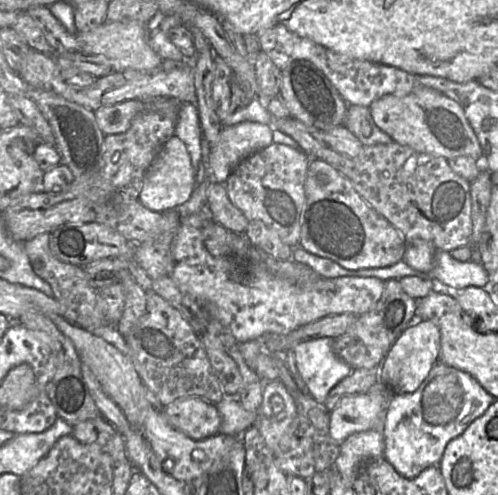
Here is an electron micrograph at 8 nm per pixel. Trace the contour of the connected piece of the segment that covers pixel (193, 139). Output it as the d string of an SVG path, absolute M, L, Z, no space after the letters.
M182 103L174 135L186 145L195 177L201 159L201 127L196 105Z

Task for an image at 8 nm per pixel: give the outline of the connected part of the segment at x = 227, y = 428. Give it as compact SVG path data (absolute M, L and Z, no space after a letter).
M226 395L216 404L221 417L219 433L232 436L241 436L250 426L255 424L258 411L245 410L237 398Z

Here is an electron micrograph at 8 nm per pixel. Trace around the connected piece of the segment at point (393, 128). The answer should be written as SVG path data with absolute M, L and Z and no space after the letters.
M425 86L405 96L385 95L369 107L374 123L400 145L436 157L471 157L482 162L482 149L463 108L451 98Z

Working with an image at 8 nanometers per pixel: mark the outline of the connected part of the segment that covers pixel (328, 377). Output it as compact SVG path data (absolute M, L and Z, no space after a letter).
M311 338L301 341L293 348L297 370L306 383L308 392L321 404L331 389L353 371L333 352L332 339Z

